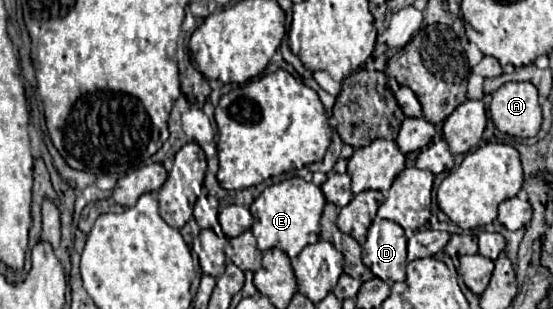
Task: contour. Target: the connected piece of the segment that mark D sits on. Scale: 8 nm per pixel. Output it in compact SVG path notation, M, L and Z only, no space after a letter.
M375 219L363 245L363 263L383 281L403 281L407 265L407 237L393 221Z

